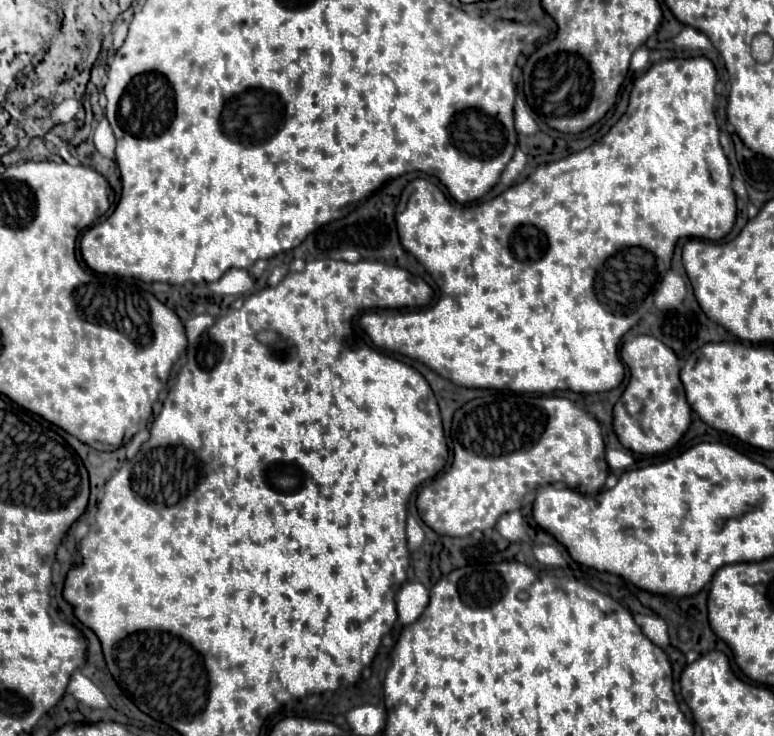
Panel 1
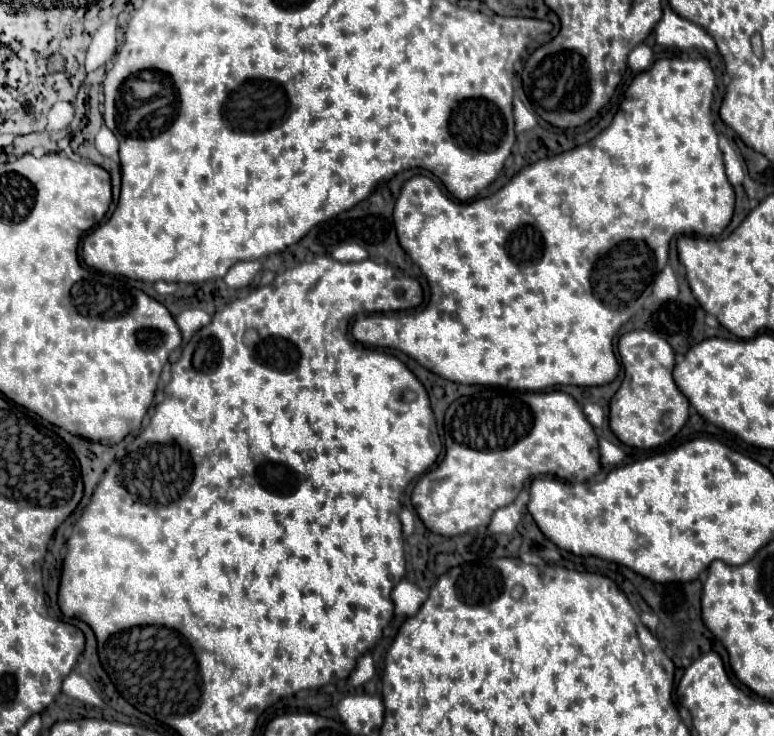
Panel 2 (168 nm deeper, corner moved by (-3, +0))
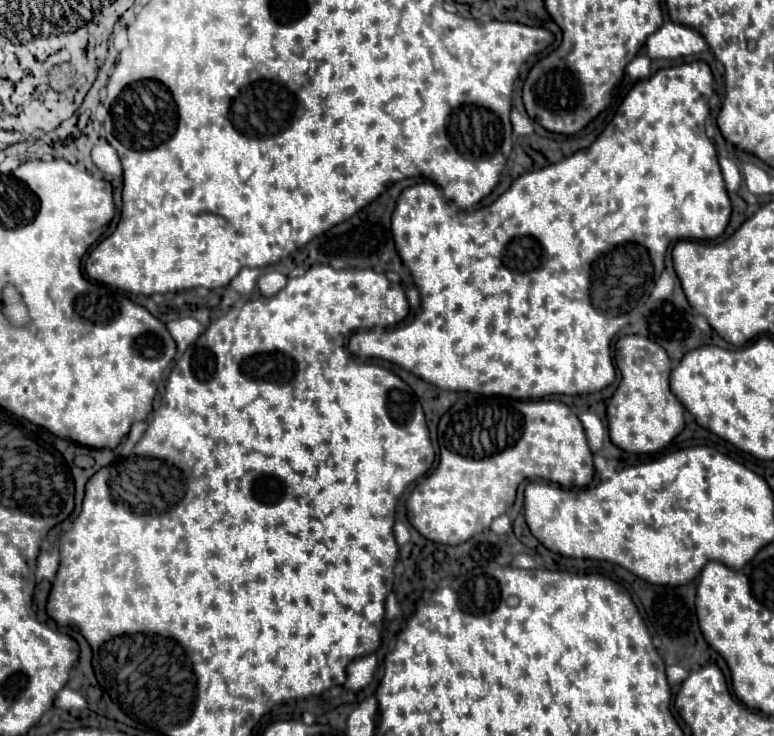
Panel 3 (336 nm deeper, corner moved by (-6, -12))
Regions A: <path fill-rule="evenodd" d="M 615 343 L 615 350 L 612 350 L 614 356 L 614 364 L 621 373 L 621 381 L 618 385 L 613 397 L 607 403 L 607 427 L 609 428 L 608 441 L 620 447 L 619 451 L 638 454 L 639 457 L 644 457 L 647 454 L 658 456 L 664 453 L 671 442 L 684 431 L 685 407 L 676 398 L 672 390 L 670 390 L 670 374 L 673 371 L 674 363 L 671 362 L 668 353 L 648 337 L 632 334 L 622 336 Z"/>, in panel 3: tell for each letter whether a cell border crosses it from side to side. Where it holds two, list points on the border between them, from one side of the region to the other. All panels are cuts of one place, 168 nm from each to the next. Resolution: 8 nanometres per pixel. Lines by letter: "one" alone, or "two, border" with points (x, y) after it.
A: one

